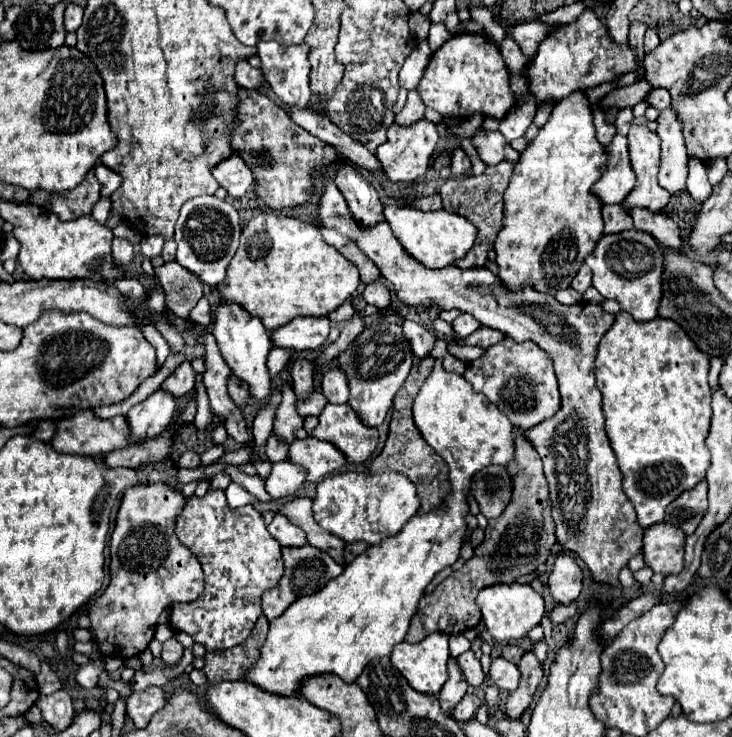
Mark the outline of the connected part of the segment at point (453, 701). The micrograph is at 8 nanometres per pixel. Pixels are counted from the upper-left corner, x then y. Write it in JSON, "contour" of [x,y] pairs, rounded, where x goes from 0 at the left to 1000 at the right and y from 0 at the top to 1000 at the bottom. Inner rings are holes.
{"contour":[[[623,893],[612,896],[612,912],[615,912],[615,920],[598,942],[598,950],[601,950],[607,969],[615,969],[623,961],[623,955],[631,950],[631,944],[637,942],[637,934],[639,934],[639,928],[623,901]]]}

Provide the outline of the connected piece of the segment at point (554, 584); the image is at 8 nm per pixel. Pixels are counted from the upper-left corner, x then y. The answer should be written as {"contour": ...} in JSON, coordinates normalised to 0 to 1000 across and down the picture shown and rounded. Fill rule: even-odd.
{"contour":[[[776,749],[762,752],[754,779],[749,784],[749,798],[757,814],[765,820],[776,820],[792,809],[795,771],[787,765],[787,760]]]}

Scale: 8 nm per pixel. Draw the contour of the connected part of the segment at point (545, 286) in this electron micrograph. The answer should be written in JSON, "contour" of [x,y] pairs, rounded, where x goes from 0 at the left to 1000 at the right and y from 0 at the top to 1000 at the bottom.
{"contour":[[[787,122],[760,141],[749,166],[735,176],[735,185],[710,209],[710,223],[702,225],[699,244],[689,261],[689,307],[675,328],[675,339],[678,355],[683,361],[680,377],[691,388],[705,391],[716,383],[724,383],[735,393],[751,399],[779,388],[781,374],[787,374],[798,358],[798,350],[825,318],[820,299],[822,271],[809,261],[809,252],[820,244],[828,217],[831,209],[814,190],[809,141],[798,122]]]}

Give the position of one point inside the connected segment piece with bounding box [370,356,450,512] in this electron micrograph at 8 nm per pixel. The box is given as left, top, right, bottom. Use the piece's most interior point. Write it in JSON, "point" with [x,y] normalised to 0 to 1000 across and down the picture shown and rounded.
{"point":[553,612]}

